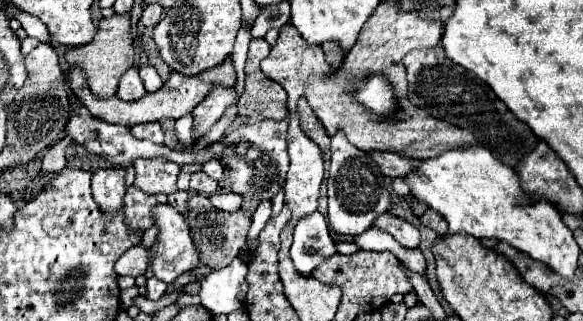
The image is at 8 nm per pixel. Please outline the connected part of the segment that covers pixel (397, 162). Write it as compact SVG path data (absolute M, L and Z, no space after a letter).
M370 152L370 158L378 164L380 172L384 176L390 176L390 178L396 178L396 176L402 178L402 174L408 174L410 170L418 168L418 160L398 156L392 152Z

